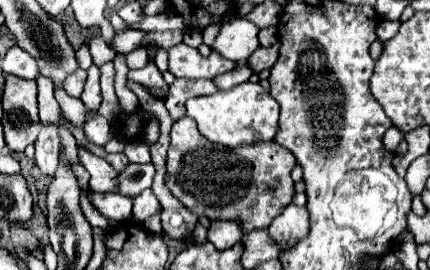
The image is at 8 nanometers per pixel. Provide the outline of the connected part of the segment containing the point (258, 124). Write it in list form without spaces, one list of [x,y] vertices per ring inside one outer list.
[[[244,82],[230,90],[218,90],[210,96],[192,98],[186,102],[186,116],[192,118],[198,126],[198,132],[208,138],[210,142],[236,148],[244,144],[256,144],[256,142],[270,142],[274,140],[274,134],[278,130],[278,116],[280,106],[270,96],[268,90],[264,90],[260,84]]]

